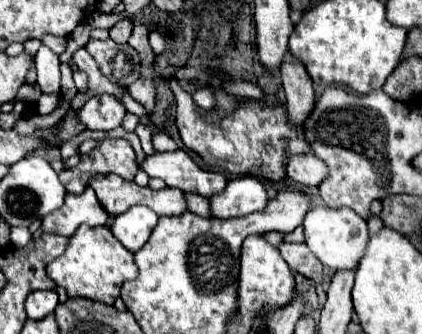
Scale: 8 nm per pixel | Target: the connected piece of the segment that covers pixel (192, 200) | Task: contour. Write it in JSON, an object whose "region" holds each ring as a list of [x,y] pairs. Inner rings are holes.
{"region":[[[184,192],[184,198],[188,202],[188,210],[198,214],[198,216],[210,216],[210,210],[208,210],[208,200],[198,196],[198,194],[192,194],[192,192]]]}

